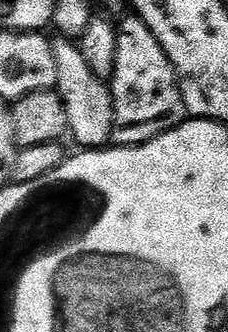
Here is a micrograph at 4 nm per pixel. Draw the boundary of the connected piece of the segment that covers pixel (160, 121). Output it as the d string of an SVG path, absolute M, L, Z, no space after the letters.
M129 16L124 23L121 21L116 28L116 39L118 52L110 79L114 104L112 142L117 146L141 146L184 123L184 97L172 61L141 18Z

